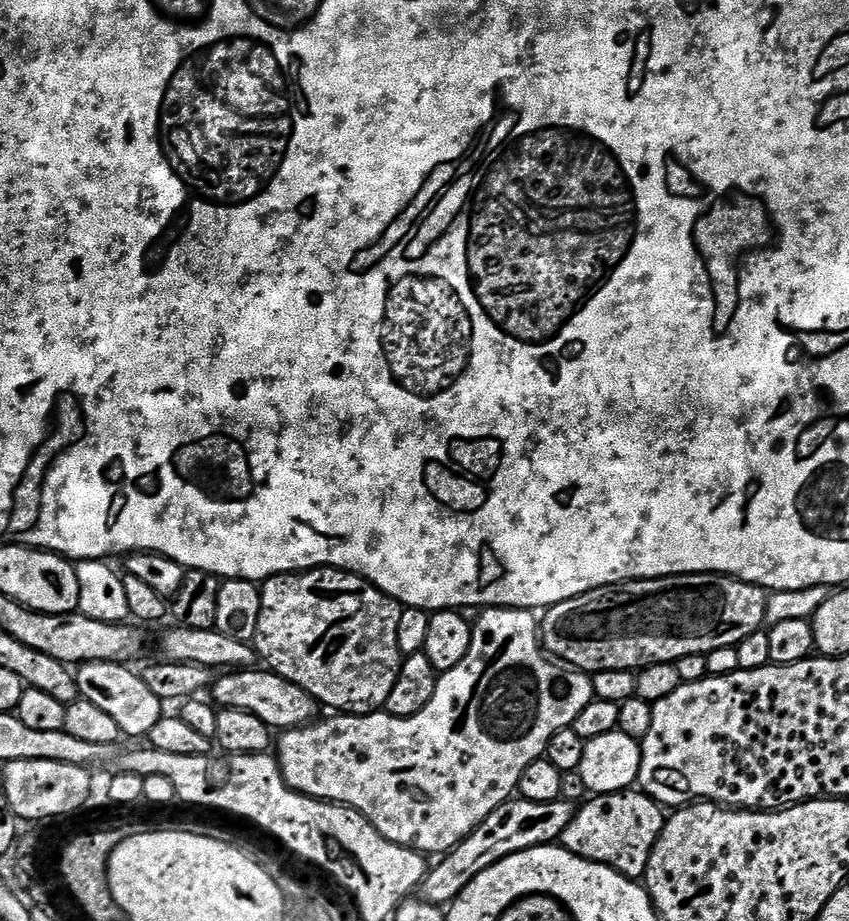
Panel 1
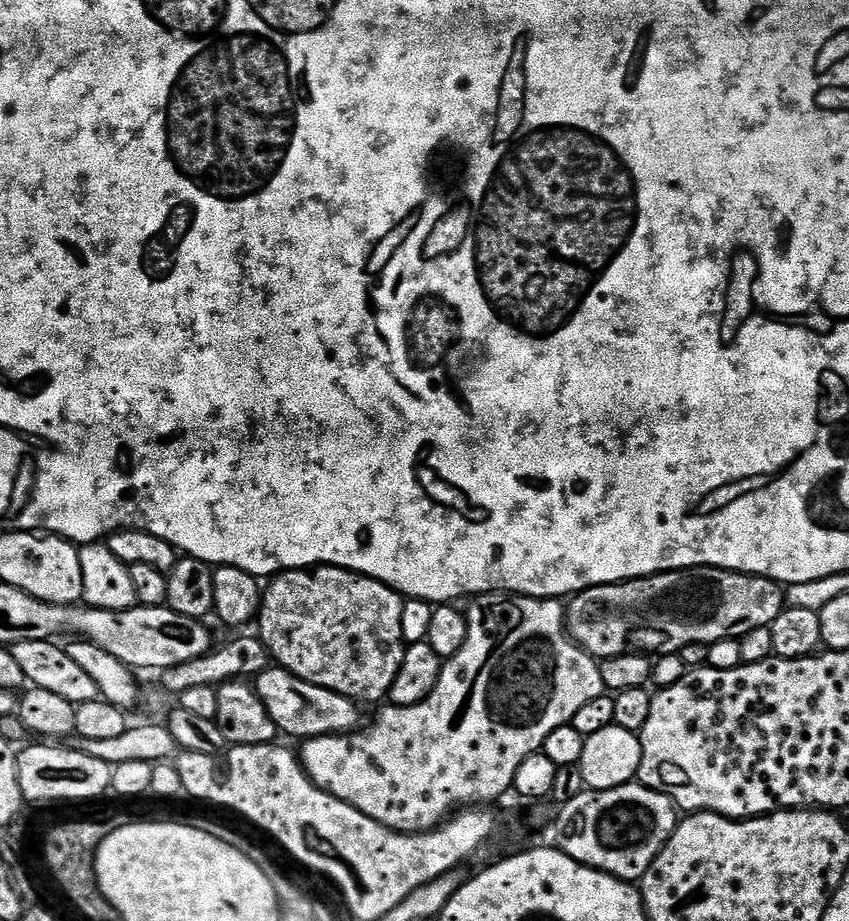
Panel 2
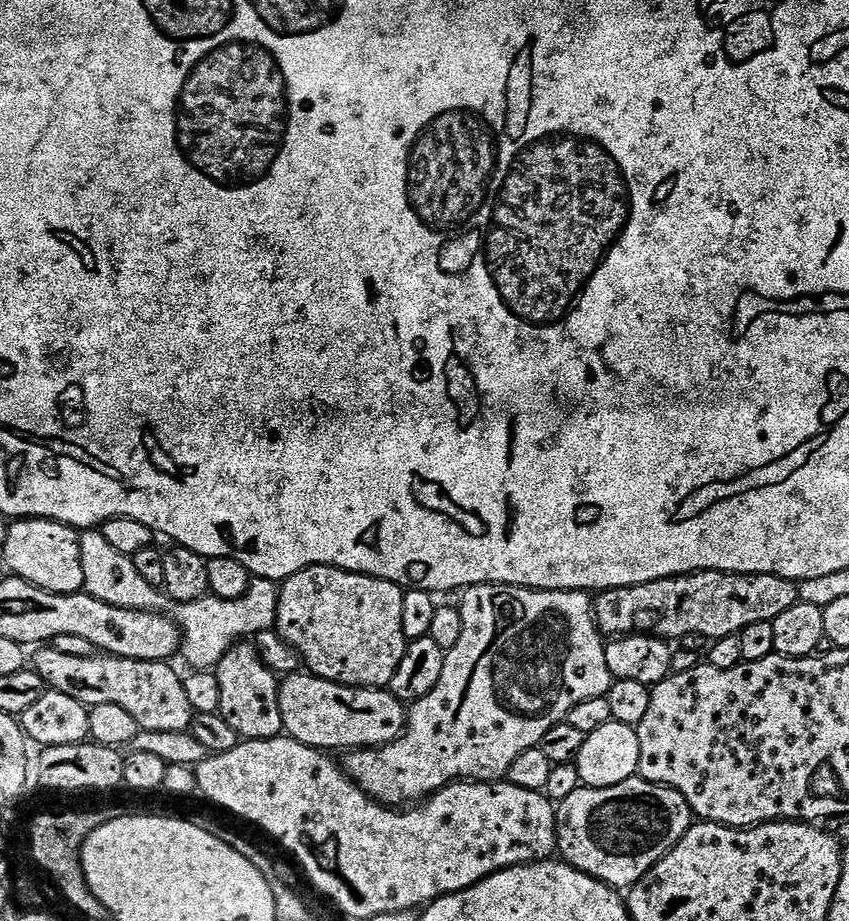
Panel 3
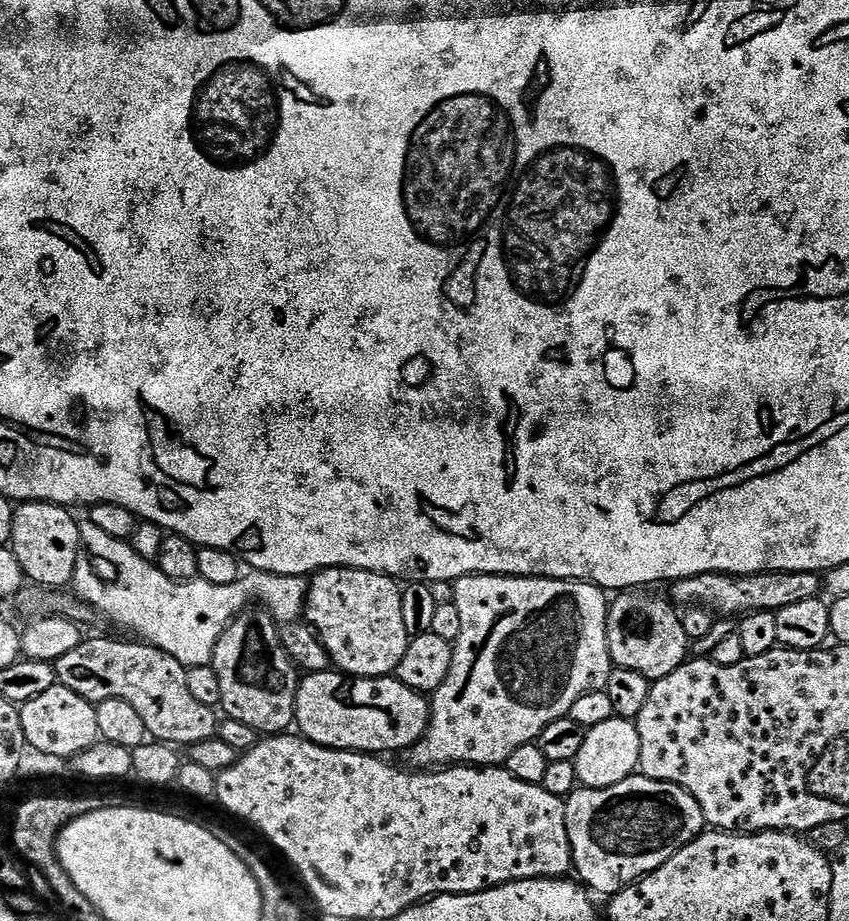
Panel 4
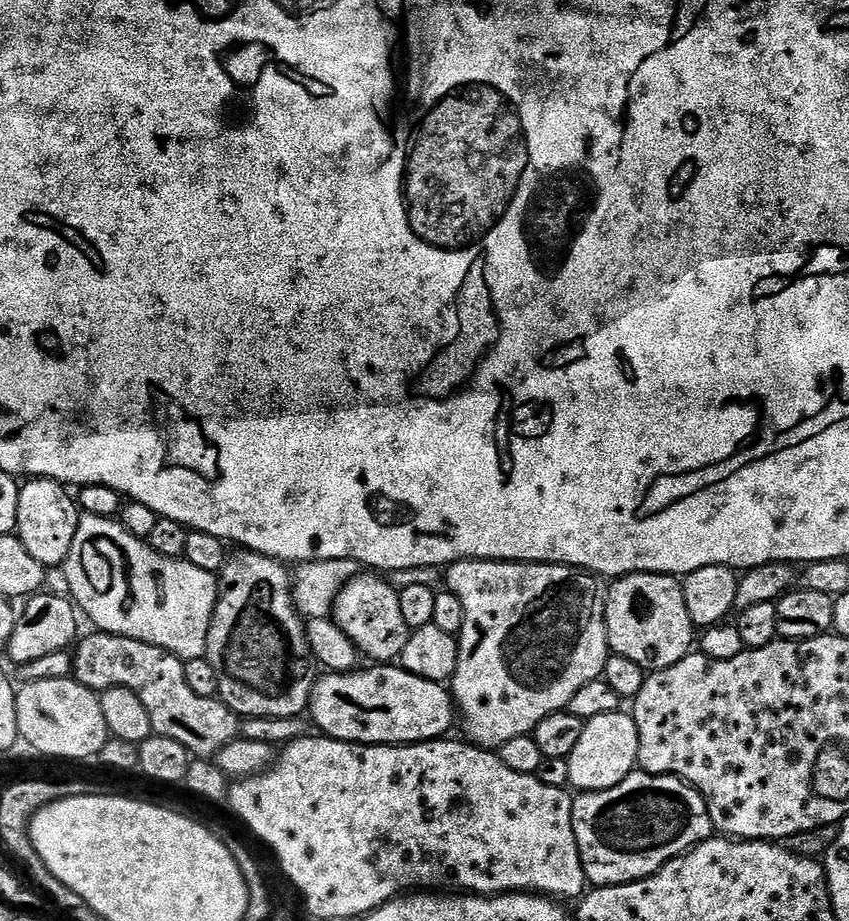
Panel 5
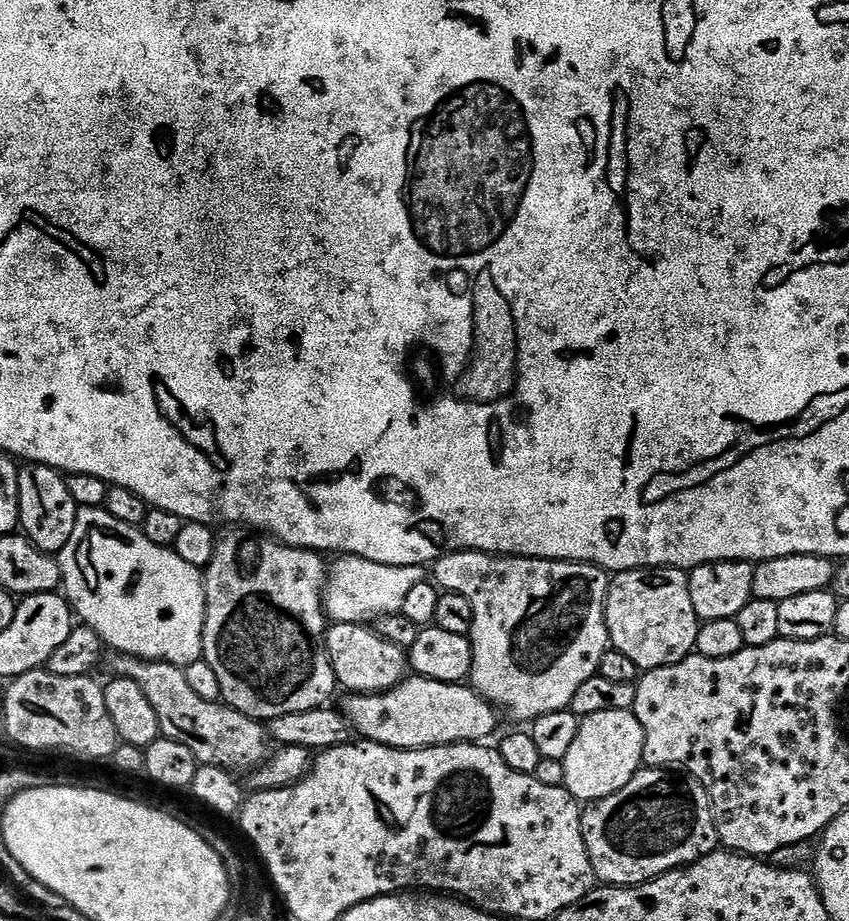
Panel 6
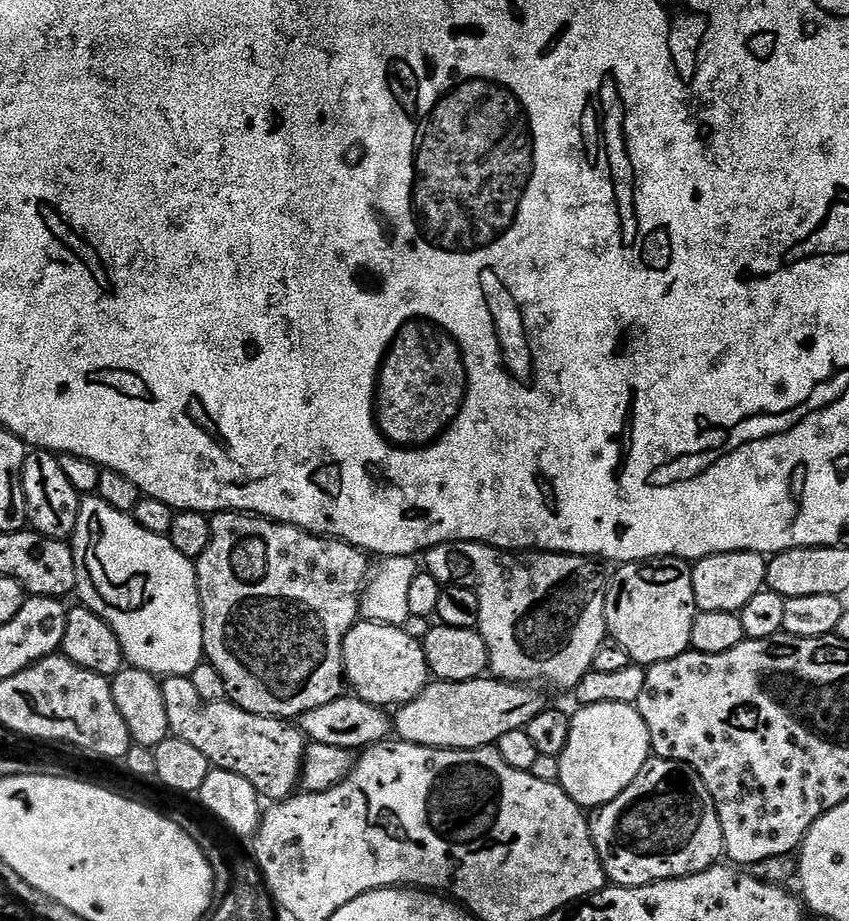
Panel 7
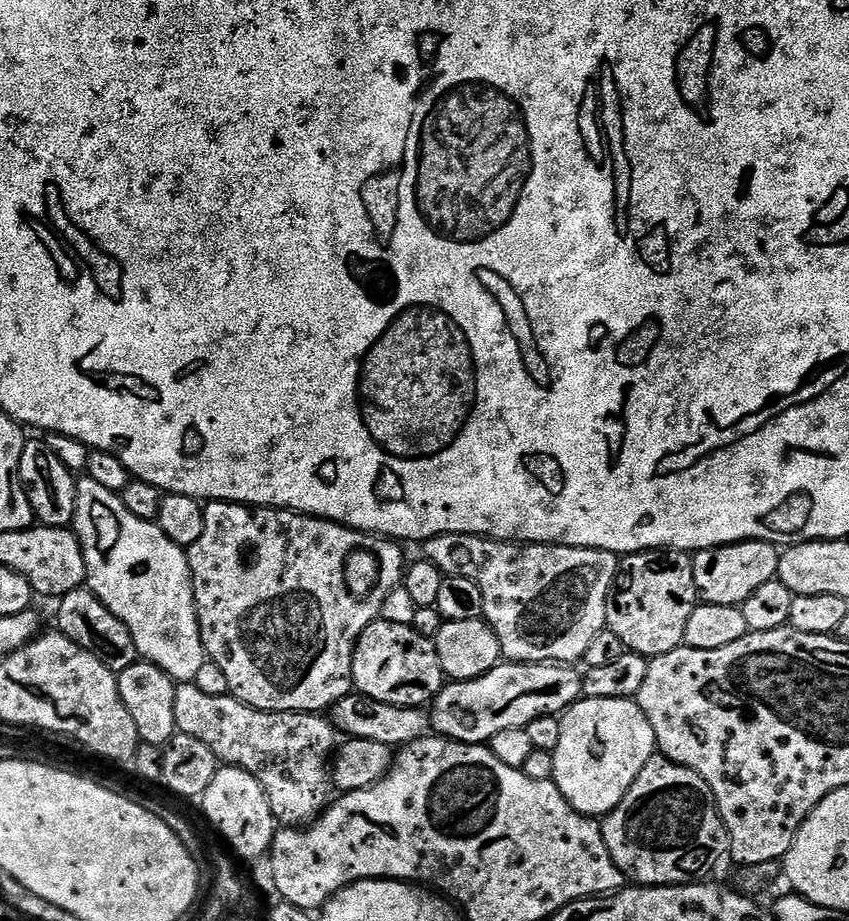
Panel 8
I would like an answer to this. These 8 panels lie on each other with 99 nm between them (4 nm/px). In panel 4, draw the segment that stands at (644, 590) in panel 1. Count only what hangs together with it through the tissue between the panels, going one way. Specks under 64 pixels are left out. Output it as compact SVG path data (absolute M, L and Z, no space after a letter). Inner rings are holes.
M762 572L759 576L730 576L709 574L691 576L689 580L677 580L671 585L673 601L684 606L703 606L713 613L735 617L735 612L774 612L798 602L810 602L822 592L822 580L815 572Z

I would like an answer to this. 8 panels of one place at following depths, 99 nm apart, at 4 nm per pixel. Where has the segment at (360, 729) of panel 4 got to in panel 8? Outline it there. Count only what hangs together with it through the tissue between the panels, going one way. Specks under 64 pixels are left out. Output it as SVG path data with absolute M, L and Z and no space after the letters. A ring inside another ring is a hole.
M501 662L473 680L445 683L430 705L430 728L435 735L460 744L487 745L502 730L527 728L534 718L555 716L581 699L583 675L570 664Z

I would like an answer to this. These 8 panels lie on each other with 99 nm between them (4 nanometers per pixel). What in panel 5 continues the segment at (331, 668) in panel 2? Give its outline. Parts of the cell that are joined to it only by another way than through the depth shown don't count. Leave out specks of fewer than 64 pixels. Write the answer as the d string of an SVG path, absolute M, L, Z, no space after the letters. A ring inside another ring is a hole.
M376 574L355 576L338 594L336 604L332 607L332 616L346 638L356 644L357 653L361 657L369 656L372 662L396 662L404 655L410 629L402 614L399 591L387 579L384 581L379 578L384 579Z

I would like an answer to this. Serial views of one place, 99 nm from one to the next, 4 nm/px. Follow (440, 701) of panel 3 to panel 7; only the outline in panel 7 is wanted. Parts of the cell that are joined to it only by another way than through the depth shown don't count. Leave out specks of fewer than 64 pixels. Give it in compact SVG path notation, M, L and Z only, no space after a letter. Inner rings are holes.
M451 540L445 544L439 544L428 549L422 556L423 567L441 582L463 582L475 588L478 594L478 631L480 637L486 642L488 647L488 667L491 675L497 680L509 682L540 682L545 680L548 684L557 684L560 688L575 689L584 675L592 671L594 653L598 651L598 646L608 636L606 626L606 614L604 613L604 599L608 589L605 565L599 559L590 556L570 556L562 552L538 552L529 550L526 552L506 552L502 548L492 548L488 544L478 544L475 540Z

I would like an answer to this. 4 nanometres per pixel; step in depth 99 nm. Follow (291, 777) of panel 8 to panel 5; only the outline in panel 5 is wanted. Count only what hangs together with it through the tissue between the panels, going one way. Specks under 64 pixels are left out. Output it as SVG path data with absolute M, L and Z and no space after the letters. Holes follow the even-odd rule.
M89 631L89 636L75 645L72 658L72 676L82 686L101 693L111 688L125 688L138 694L142 706L146 706L146 714L150 714L150 726L155 735L162 738L174 738L174 742L182 742L189 753L196 758L212 758L230 742L240 736L241 717L230 711L219 698L202 698L190 690L186 682L184 661L174 654L162 650L158 646L150 646L146 642L138 642L134 638L122 638L109 632Z

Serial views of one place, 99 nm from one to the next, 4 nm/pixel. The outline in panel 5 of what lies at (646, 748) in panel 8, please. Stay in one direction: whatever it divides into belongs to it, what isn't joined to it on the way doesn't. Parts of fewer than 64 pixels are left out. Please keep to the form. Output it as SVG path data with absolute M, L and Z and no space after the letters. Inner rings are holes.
M621 710L614 714L602 714L602 718L594 718L585 723L582 730L582 738L578 746L568 755L569 780L568 783L573 789L580 792L601 792L607 788L618 786L637 767L638 758L638 726L632 721L627 711Z

